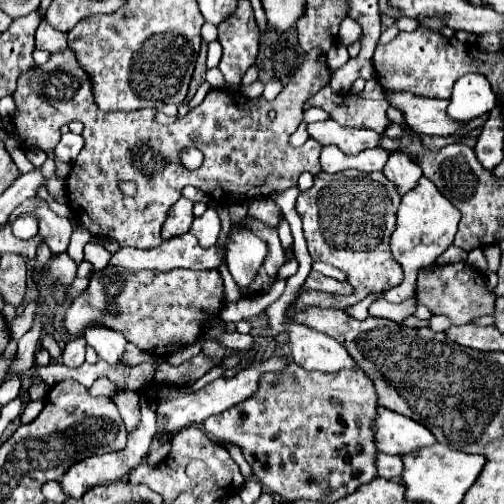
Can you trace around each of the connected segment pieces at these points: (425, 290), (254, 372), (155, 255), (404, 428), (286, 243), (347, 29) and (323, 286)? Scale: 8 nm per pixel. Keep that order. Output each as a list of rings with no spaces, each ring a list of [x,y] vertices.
[[[460,261],[460,263],[452,263],[452,265],[434,267],[434,271],[430,271],[430,273],[420,271],[416,301],[426,305],[432,311],[432,315],[446,315],[452,321],[452,325],[466,325],[476,317],[492,315],[496,295],[492,295],[486,289],[486,275],[484,273],[470,267],[468,263]]]
[[[270,357],[268,361],[260,361],[244,371],[240,371],[234,379],[216,379],[212,383],[208,383],[204,389],[190,393],[186,397],[178,397],[178,399],[170,399],[166,403],[158,403],[156,405],[156,425],[164,435],[174,435],[180,429],[188,427],[188,425],[200,425],[206,417],[222,413],[224,409],[230,409],[232,405],[238,405],[240,401],[244,401],[244,397],[250,397],[256,391],[256,377],[260,377],[260,373],[268,373],[268,371],[276,371],[276,369],[284,369],[284,365],[288,365],[286,359],[282,357]]]
[[[184,233],[180,237],[172,237],[168,241],[162,241],[158,247],[154,249],[118,249],[108,265],[110,267],[122,267],[122,269],[128,269],[128,271],[142,271],[142,269],[154,269],[154,271],[172,271],[172,269],[218,269],[220,261],[222,261],[222,255],[224,255],[224,249],[216,249],[216,247],[210,247],[210,249],[200,249],[196,237],[192,233]]]
[[[382,407],[376,409],[376,417],[372,419],[370,427],[374,433],[376,449],[388,455],[408,453],[408,449],[416,449],[416,445],[436,443],[432,433],[428,433],[428,429],[424,429],[420,423]]]
[[[282,219],[277,228],[278,235],[283,249],[287,249],[293,245],[293,237],[290,226],[286,219]]]
[[[346,17],[344,21],[342,21],[342,25],[340,25],[340,41],[344,43],[344,45],[352,45],[354,41],[358,41],[360,39],[360,35],[362,35],[362,27],[354,21],[354,19],[350,19],[350,17]]]
[[[310,271],[308,279],[300,287],[300,291],[304,291],[304,289],[317,289],[333,294],[337,293],[338,295],[350,295],[354,292],[354,289],[349,283],[336,281],[331,277],[316,273],[316,271]]]

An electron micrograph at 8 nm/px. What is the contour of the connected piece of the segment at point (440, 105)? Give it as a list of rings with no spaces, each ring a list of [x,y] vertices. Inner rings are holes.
[[[384,91],[384,93],[390,107],[398,109],[404,115],[406,125],[420,135],[448,137],[464,127],[448,121],[446,115],[448,101],[444,99],[424,99],[408,91]]]

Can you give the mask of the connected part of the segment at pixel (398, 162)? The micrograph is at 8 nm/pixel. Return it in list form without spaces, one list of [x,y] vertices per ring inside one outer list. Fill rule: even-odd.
[[[394,153],[388,159],[382,173],[386,175],[386,179],[390,183],[396,185],[400,195],[406,195],[410,189],[414,189],[418,179],[422,177],[422,169],[418,165],[414,165],[408,155],[402,155],[402,153]]]

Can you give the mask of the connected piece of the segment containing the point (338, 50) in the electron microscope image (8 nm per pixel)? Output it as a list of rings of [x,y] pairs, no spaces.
[[[335,42],[332,45],[330,50],[326,54],[326,57],[328,66],[333,71],[342,67],[342,65],[344,65],[350,58],[347,51],[347,47],[338,42]]]

